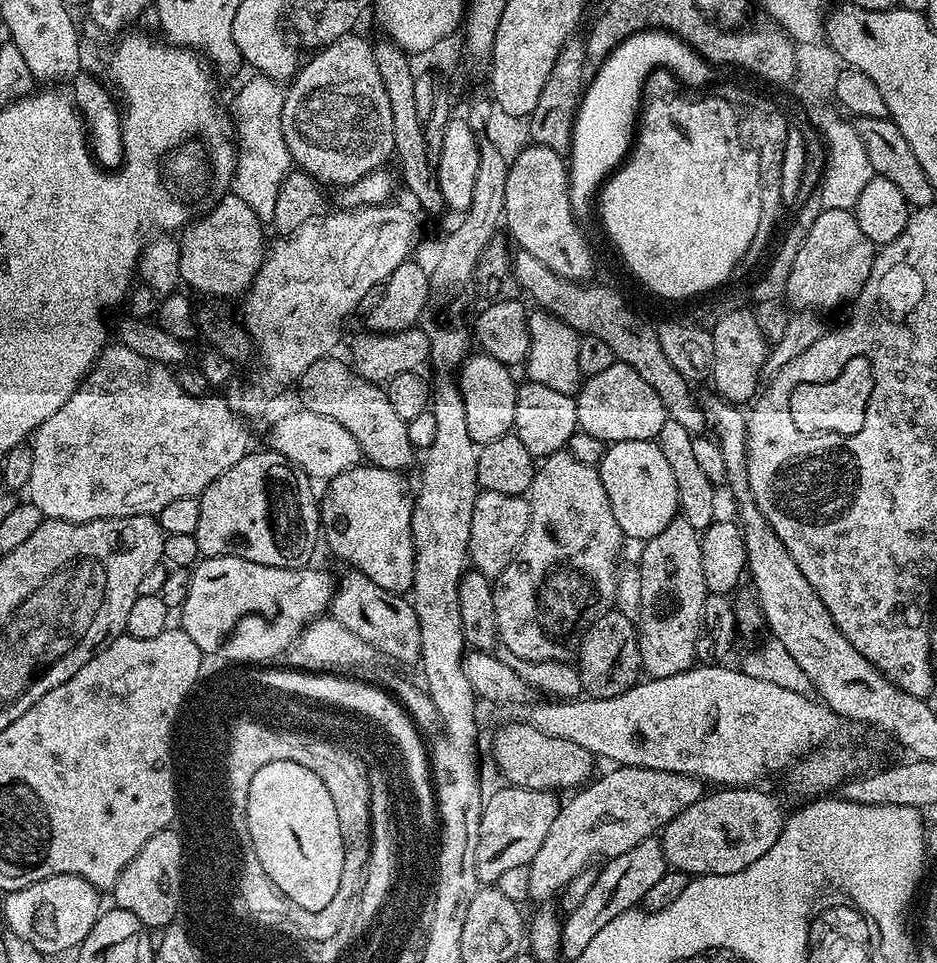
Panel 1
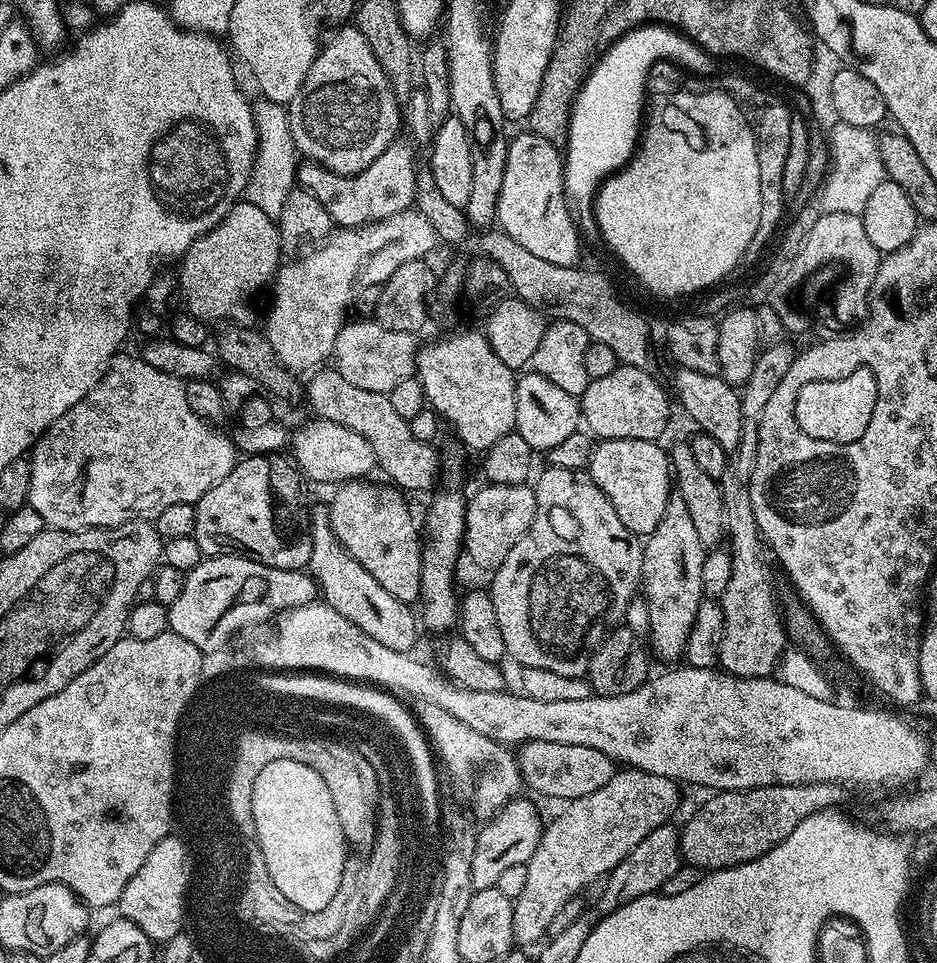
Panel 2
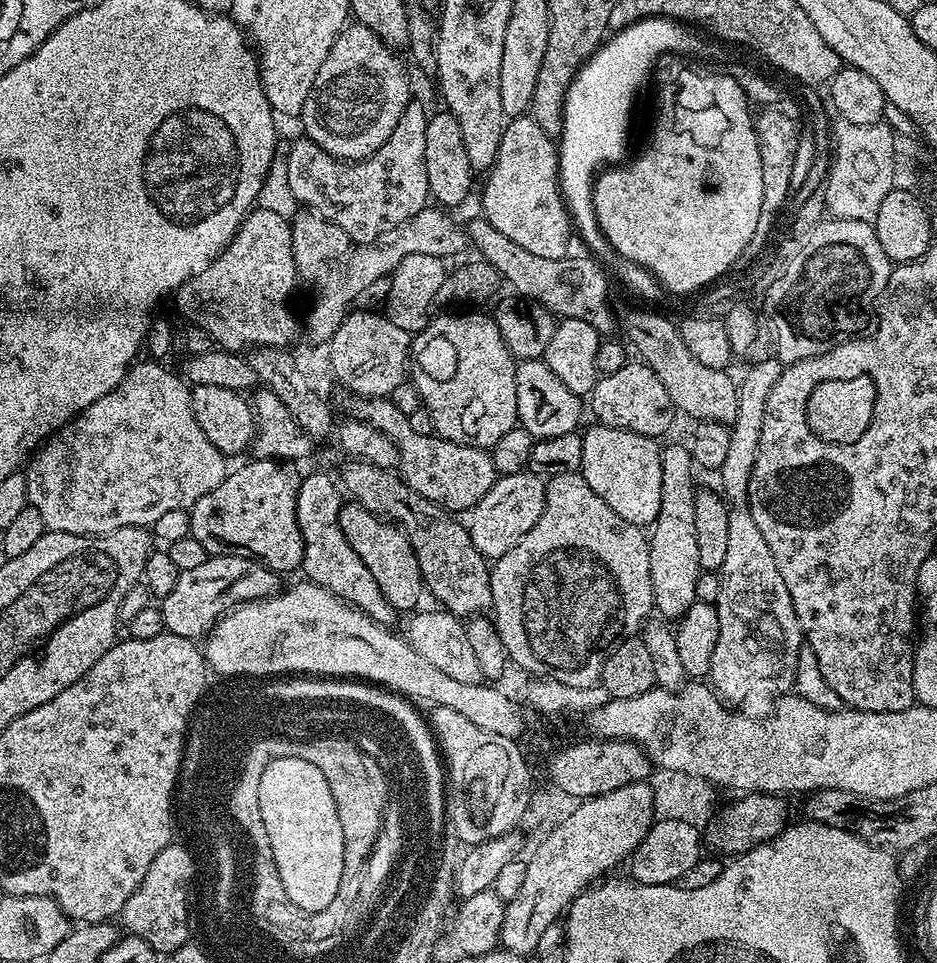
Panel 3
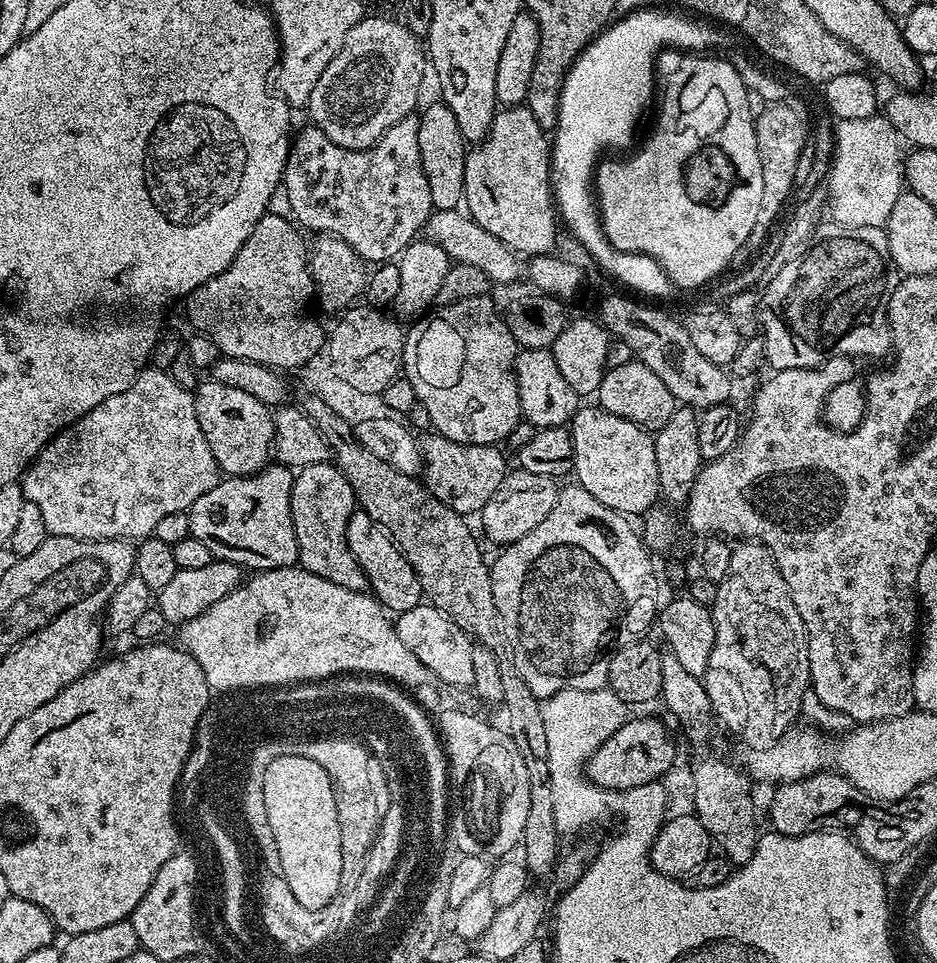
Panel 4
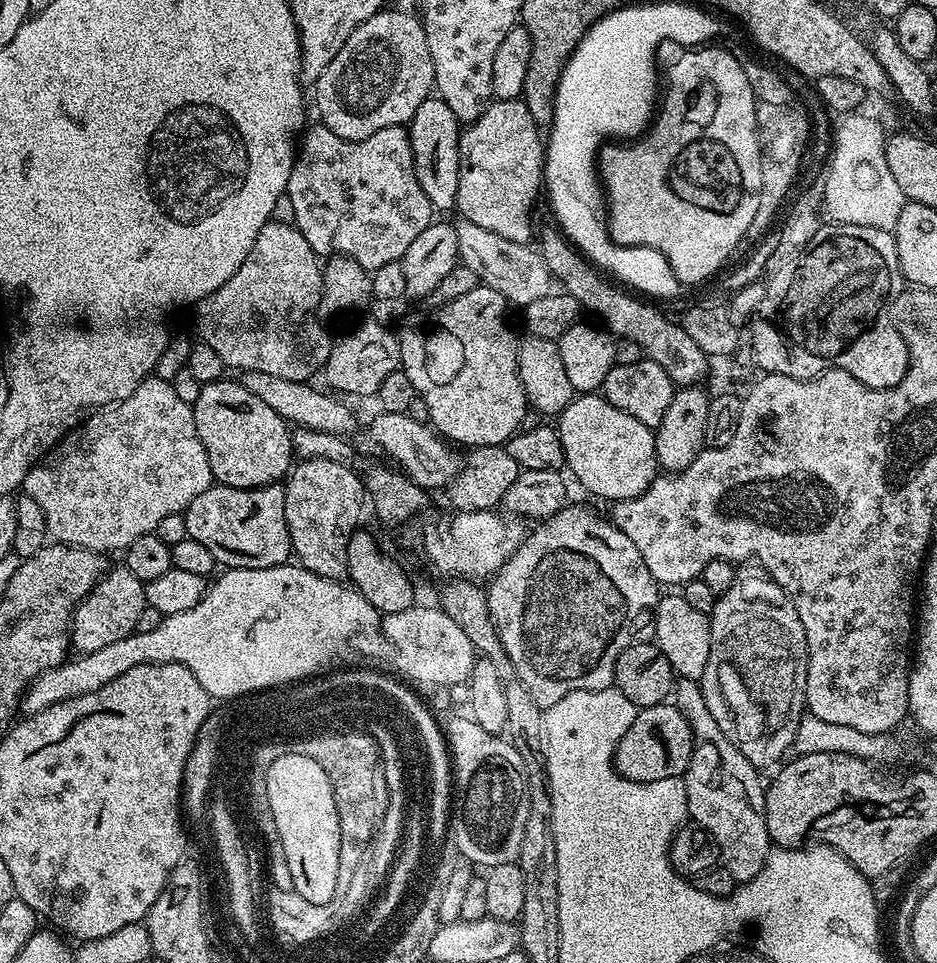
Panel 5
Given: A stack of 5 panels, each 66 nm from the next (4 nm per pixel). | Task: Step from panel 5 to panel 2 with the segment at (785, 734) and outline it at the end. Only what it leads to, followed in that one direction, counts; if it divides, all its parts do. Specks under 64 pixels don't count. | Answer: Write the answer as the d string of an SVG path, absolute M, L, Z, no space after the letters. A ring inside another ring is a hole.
M788 342L769 344L757 355L754 370L750 370L750 378L742 385L740 392L742 438L736 449L729 455L726 470L722 470L718 481L724 503L724 527L730 540L732 536L730 582L726 585L726 594L722 594L718 601L724 615L719 665L729 675L769 677L779 665L779 659L789 643L784 627L782 604L776 601L772 572L764 561L766 545L760 535L758 522L754 518L750 482L754 474L754 466L758 462L758 430L762 410L766 402L770 402L774 390L778 390L778 382L782 382L786 370L790 370L797 355L797 349L792 349Z

